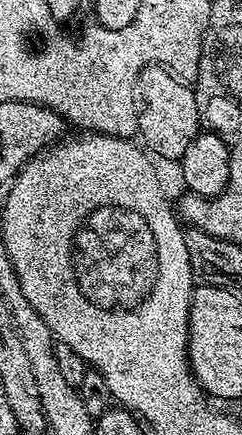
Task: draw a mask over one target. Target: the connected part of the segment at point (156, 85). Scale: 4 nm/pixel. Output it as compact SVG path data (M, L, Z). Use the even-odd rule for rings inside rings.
M148 65L142 69L135 86L135 129L139 137L141 133L140 144L154 158L177 163L201 128L194 90L163 65Z

